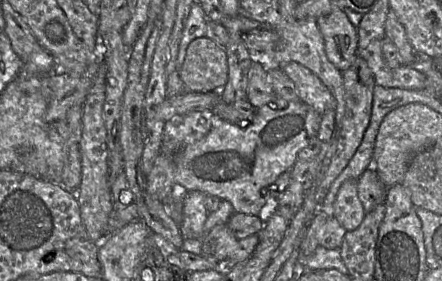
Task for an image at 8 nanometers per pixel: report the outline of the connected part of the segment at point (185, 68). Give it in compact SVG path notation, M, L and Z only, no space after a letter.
M207 36L192 40L179 73L188 91L220 91L228 80L225 48Z

